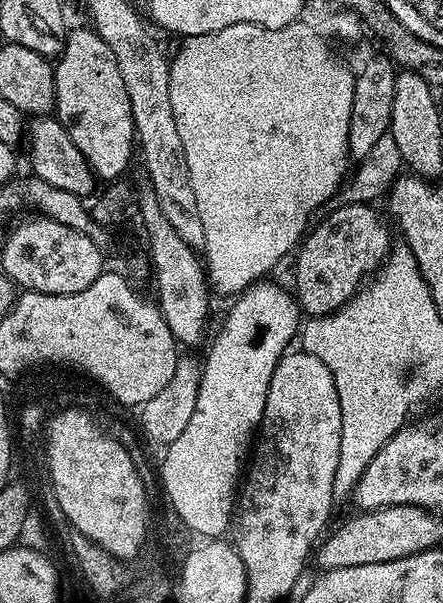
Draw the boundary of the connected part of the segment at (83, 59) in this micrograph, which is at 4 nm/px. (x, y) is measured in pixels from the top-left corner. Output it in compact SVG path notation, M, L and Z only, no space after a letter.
M71 28L66 35L66 46L56 58L54 65L54 109L62 126L72 135L72 143L80 147L80 155L88 159L95 178L118 179L130 165L130 156L136 153L134 136L134 120L132 107L128 103L128 91L124 91L124 78L120 76L120 63L116 63L116 55L112 55L112 47L100 39L93 28Z

